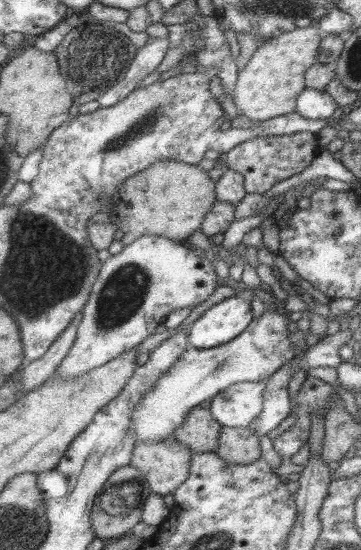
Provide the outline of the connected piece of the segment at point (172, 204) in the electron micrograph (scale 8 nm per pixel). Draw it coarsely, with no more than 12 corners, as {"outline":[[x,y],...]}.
{"outline":[[165,159],[111,199],[122,245],[178,242],[217,201],[197,164]]}

